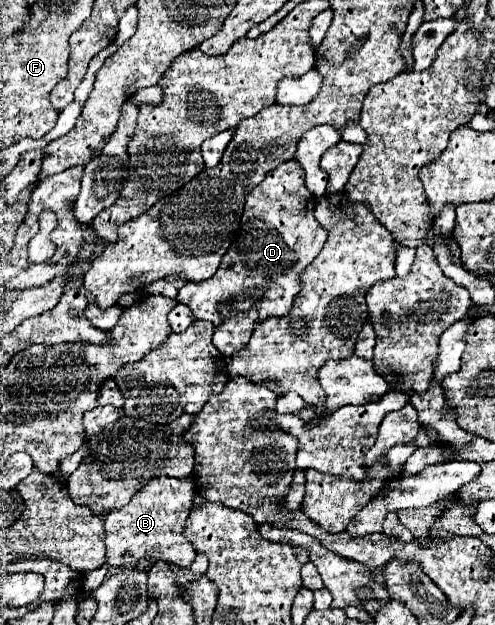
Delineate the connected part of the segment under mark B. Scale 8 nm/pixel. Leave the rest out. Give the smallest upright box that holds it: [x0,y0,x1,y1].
[105,476,195,568]

